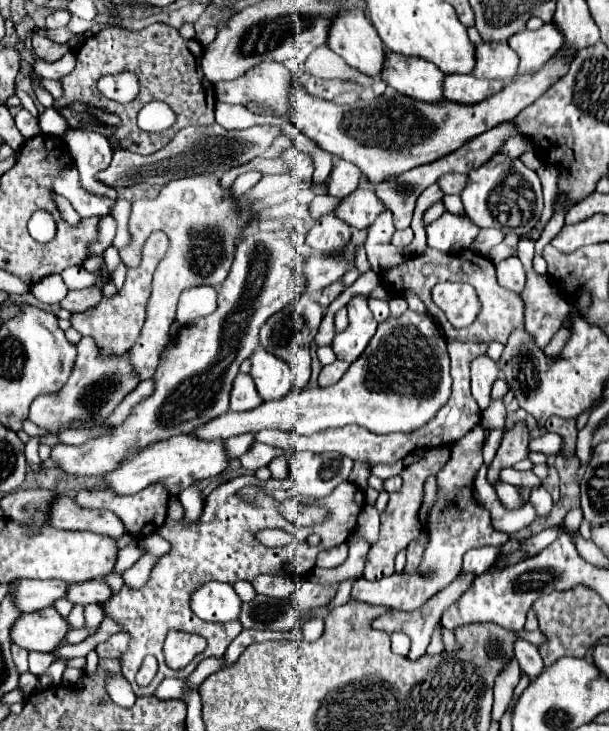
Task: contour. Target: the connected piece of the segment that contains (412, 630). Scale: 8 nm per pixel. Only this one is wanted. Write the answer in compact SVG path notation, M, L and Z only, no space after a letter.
M459 574L449 584L449 588L437 592L421 608L417 608L413 612L393 610L389 614L383 614L383 616L375 618L371 626L375 630L383 630L383 632L403 630L411 638L409 658L417 660L417 658L421 658L425 654L425 650L427 650L427 646L431 642L431 634L433 634L435 626L439 624L439 618L441 618L443 610L447 606L451 606L469 588L473 578L475 578L473 574Z

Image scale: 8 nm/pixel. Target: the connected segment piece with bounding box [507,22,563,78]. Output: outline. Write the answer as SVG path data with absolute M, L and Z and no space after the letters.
M551 22L543 24L543 28L535 32L521 30L519 34L513 34L507 42L521 60L515 78L523 74L537 74L537 70L545 66L545 62L557 52L557 48L561 48L561 40L561 34Z

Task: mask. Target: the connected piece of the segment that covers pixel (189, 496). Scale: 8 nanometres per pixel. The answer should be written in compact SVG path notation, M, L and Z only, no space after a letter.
M193 484L179 494L179 500L185 508L185 518L189 518L189 522L195 522L203 508L203 490L197 484Z

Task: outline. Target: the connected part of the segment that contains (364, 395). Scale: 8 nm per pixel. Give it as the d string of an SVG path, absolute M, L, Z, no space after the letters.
M407 310L399 318L387 318L379 324L375 336L363 354L349 366L343 378L327 388L305 388L289 396L245 412L229 410L205 426L197 426L191 436L205 442L227 440L237 434L255 434L265 428L315 434L327 428L349 424L363 426L375 434L411 432L427 424L451 394L449 354L445 336L431 316Z

